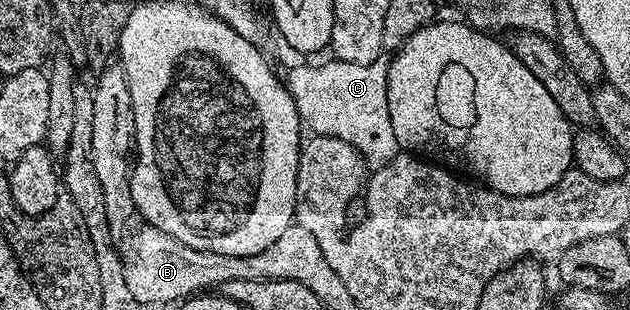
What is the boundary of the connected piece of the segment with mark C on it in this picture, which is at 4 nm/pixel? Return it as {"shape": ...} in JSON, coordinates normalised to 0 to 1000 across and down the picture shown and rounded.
{"shape":[[[606,171],[586,206],[521,197],[510,210],[486,203],[454,226],[452,271],[473,345],[476,387],[483,400],[494,397],[500,435],[541,445],[559,468],[584,535],[617,526],[635,484],[616,365],[619,181]]]}

